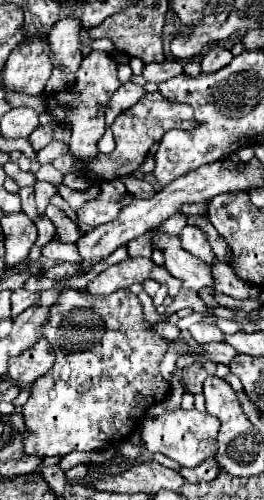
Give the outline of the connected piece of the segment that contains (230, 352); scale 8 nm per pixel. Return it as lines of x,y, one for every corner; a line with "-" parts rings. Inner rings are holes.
206,344
204,346
204,356
212,362
222,362
222,364
230,364
230,360
236,356
238,352
234,352
234,348
230,344

